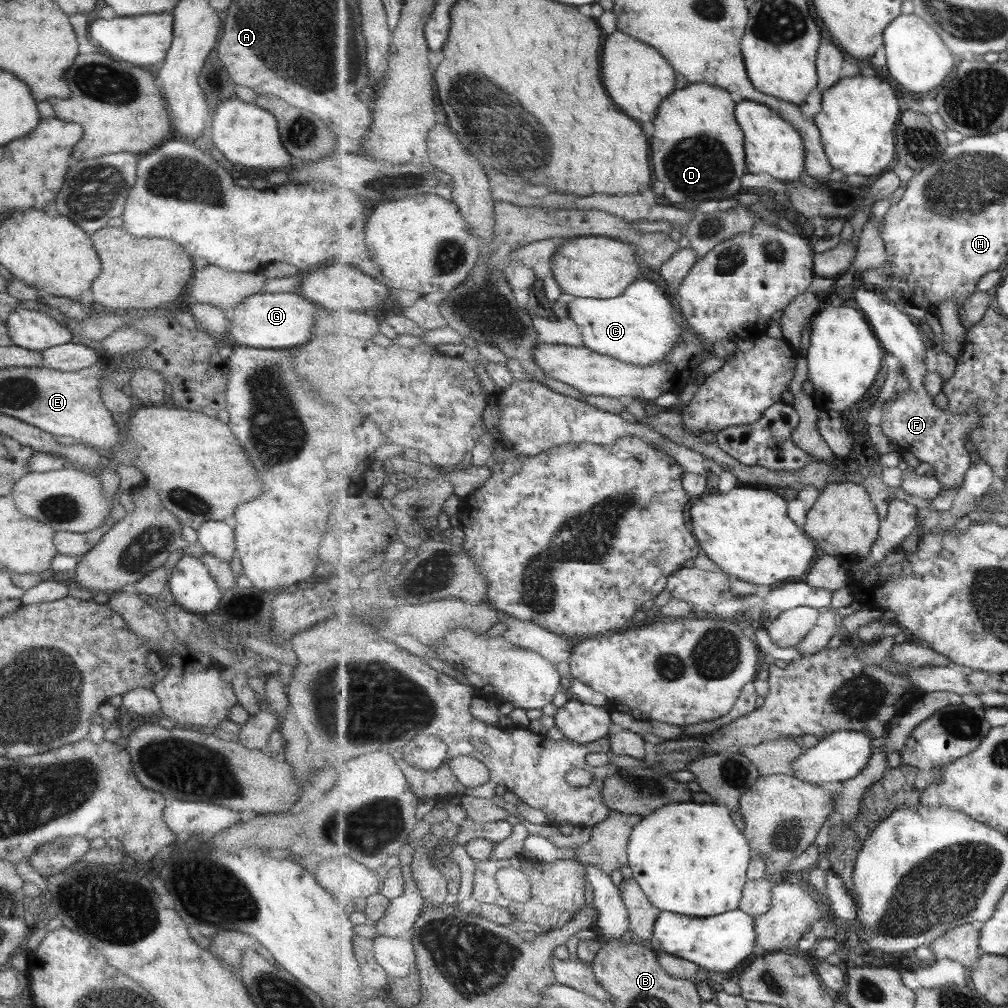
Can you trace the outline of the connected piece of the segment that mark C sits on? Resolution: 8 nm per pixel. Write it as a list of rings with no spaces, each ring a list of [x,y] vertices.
[[[647,279],[636,280],[619,298],[576,298],[568,306],[569,314],[583,331],[585,347],[599,354],[609,355],[617,360],[637,366],[651,366],[668,360],[670,352],[684,338],[685,324],[681,322],[676,304],[671,304],[667,292]]]

